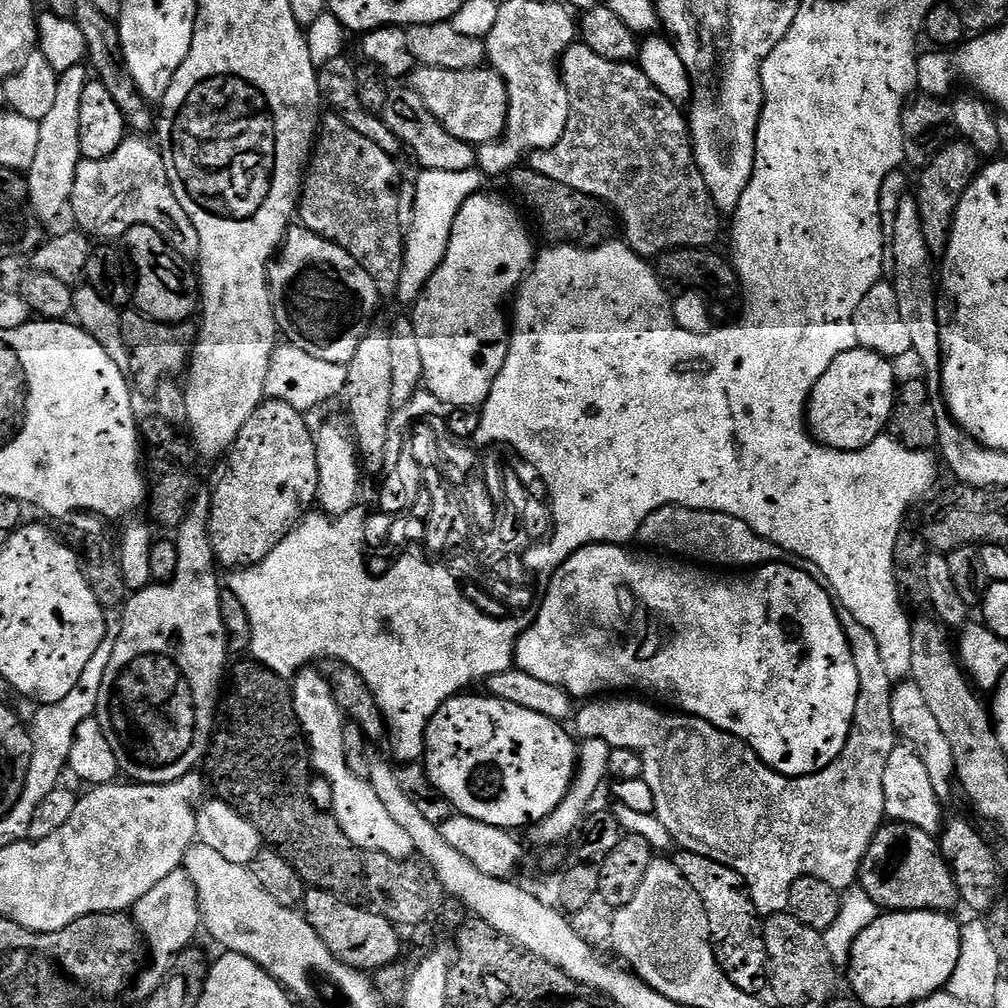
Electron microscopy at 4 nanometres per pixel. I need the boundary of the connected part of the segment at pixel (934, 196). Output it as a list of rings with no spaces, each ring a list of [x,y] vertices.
[[[956,138],[945,144],[919,173],[920,185],[916,188],[914,199],[922,222],[922,238],[926,238],[926,246],[931,250],[933,257],[943,257],[944,251],[948,249],[948,239],[952,233],[958,202],[962,202],[962,194],[966,194],[970,182],[981,167],[982,158],[976,153],[974,146]]]

